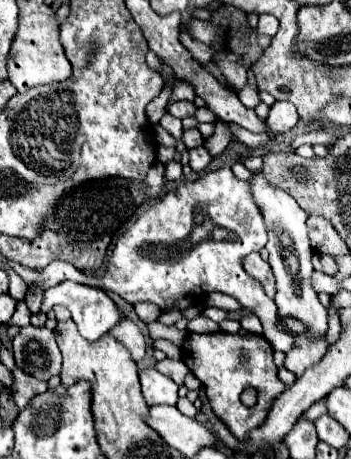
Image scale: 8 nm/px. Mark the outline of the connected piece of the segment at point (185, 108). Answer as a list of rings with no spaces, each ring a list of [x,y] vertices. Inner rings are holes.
[[[176,101],[176,103],[170,103],[170,105],[168,105],[168,111],[170,111],[174,117],[184,119],[184,117],[192,117],[194,111],[196,111],[196,107],[194,107],[194,103],[190,103],[190,101]]]

